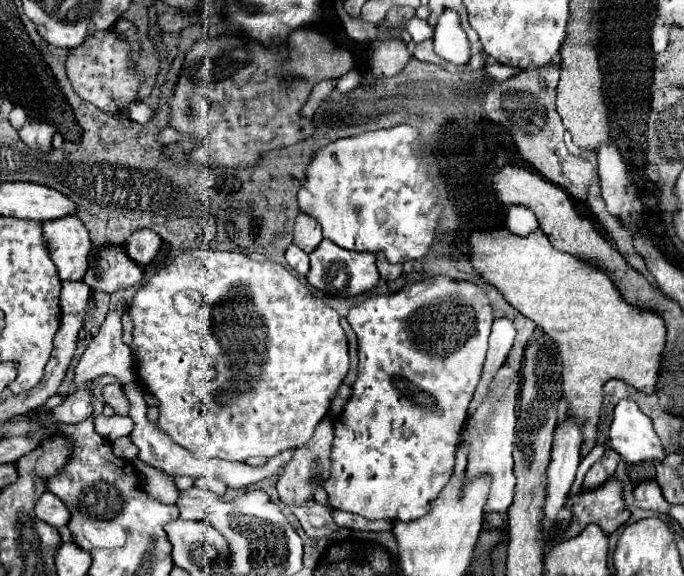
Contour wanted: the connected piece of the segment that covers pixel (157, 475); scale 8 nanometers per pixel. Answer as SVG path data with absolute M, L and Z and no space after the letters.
M137 459L133 461L139 475L141 475L141 483L143 483L143 489L147 493L151 493L155 499L163 501L163 503L175 503L177 501L177 493L179 489L175 487L175 483L167 477L167 473L161 473L153 467L147 467L145 463L139 463Z

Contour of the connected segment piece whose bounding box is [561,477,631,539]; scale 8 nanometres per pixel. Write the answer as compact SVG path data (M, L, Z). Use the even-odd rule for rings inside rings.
M611 477L607 483L603 483L597 489L587 489L569 497L569 507L573 509L573 523L561 535L561 539L577 537L591 523L601 525L605 533L613 533L631 515L631 511L623 501L623 481L615 477ZM617 515L619 515L619 525L617 525Z

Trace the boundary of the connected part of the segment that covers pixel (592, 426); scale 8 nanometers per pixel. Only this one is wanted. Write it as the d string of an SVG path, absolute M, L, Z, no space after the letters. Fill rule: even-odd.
M507 229L495 231L475 231L471 235L471 263L481 273L481 277L495 285L503 297L523 315L527 315L541 331L545 331L555 345L559 347L561 361L563 361L563 393L567 397L567 411L569 415L583 421L583 447L581 457L585 457L597 443L597 423L599 423L599 409L603 405L603 385L609 379L623 379L631 383L639 391L653 393L659 367L661 367L661 353L665 347L665 321L655 311L645 311L641 307L629 305L609 279L609 275L575 255L555 249L543 231L535 231L531 235L519 237Z

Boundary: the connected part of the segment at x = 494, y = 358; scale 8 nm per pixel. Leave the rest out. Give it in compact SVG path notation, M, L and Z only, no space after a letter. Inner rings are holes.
M507 317L495 319L493 329L491 329L491 337L489 337L489 353L487 353L487 359L485 359L483 375L481 375L481 381L477 385L475 397L473 397L471 405L469 405L471 415L483 403L483 399L487 395L487 389L489 389L489 383L495 377L495 373L499 371L499 367L505 363L507 353L509 353L509 349L513 345L513 339L515 339L515 325Z

